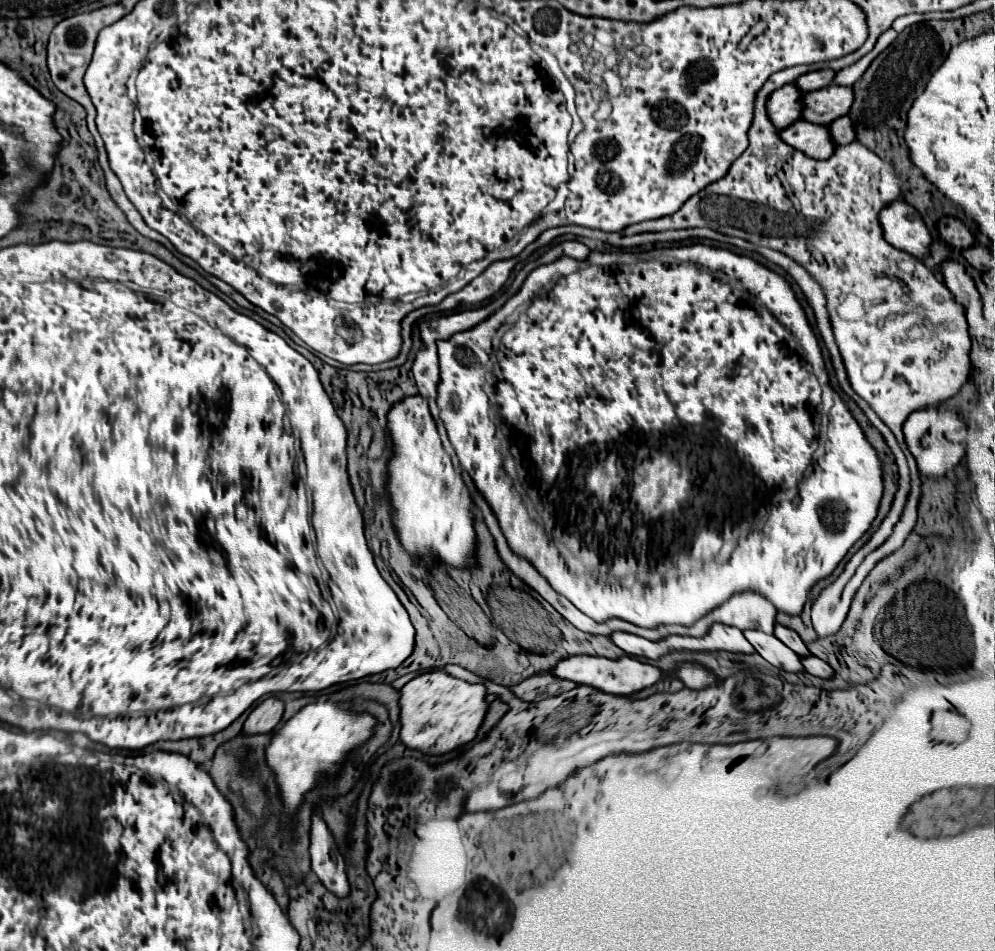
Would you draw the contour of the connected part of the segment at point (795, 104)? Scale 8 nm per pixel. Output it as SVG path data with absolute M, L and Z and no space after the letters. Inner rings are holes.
M788 83L788 85L776 89L766 103L772 123L778 129L786 129L794 121L798 121L800 113L804 111L802 99L804 99L804 93L796 87L796 83Z

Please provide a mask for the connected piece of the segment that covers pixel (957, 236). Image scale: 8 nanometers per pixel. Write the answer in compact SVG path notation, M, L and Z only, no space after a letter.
M942 217L938 221L938 233L940 237L960 249L966 249L970 245L974 245L974 235L970 233L970 229L956 217Z

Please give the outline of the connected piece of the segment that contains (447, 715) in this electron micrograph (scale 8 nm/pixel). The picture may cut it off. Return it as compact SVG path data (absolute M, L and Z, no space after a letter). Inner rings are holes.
M432 669L414 677L400 693L400 741L404 741L408 749L424 755L446 755L474 741L488 713L486 687L452 677L444 669Z

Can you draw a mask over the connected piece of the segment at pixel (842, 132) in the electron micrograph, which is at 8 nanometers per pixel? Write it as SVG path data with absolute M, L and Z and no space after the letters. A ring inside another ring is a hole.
M848 115L836 119L830 125L830 133L832 133L832 139L836 145L848 145L848 143L856 141L856 129L854 129L852 119Z

